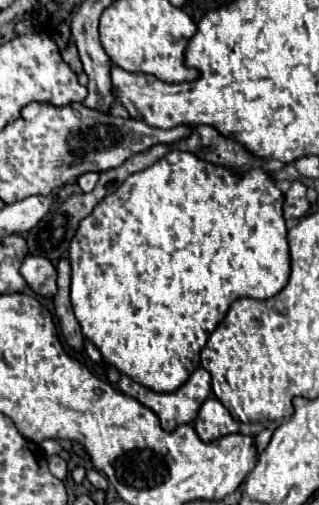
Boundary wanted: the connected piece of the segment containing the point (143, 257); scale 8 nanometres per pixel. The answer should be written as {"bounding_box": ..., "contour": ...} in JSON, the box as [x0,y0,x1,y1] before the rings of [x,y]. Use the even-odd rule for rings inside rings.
{"bounding_box":[69,151,289,391],"contour":[[[171,151],[151,167],[133,173],[127,181],[111,195],[107,195],[89,217],[85,217],[71,241],[69,247],[71,263],[71,305],[75,317],[81,325],[83,335],[101,351],[103,359],[113,365],[123,375],[145,383],[151,391],[177,391],[185,379],[199,367],[199,353],[205,347],[209,335],[223,321],[229,305],[241,297],[269,299],[277,295],[289,279],[289,245],[287,245],[287,227],[283,219],[283,193],[277,189],[275,181],[261,169],[251,169],[245,175],[235,175],[225,167],[205,163],[193,153]]]}

